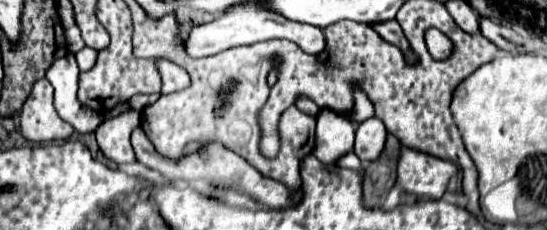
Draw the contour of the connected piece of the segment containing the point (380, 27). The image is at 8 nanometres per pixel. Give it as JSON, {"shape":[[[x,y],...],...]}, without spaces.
{"shape":[[[396,19],[382,21],[382,23],[374,23],[374,25],[370,25],[370,27],[374,27],[374,31],[376,31],[382,39],[386,39],[388,43],[392,43],[392,45],[396,45],[396,47],[402,47],[402,51],[404,51],[408,63],[418,61],[416,55],[412,53],[410,45],[408,45],[408,41],[406,41],[406,37],[404,37],[404,33],[402,33],[402,27],[398,25]]]}

